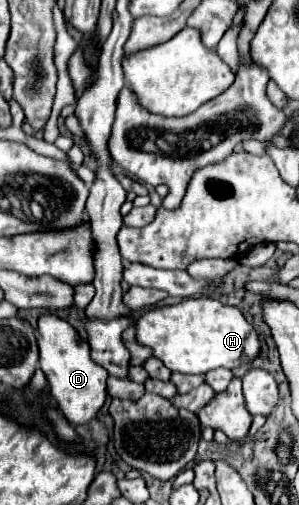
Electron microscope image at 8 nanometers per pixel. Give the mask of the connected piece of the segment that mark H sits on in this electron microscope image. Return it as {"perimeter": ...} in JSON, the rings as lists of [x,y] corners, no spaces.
{"perimeter":[[[188,298],[174,306],[144,312],[136,322],[136,342],[148,346],[168,370],[182,374],[206,374],[214,368],[250,364],[260,350],[258,334],[238,308],[214,298]]]}

